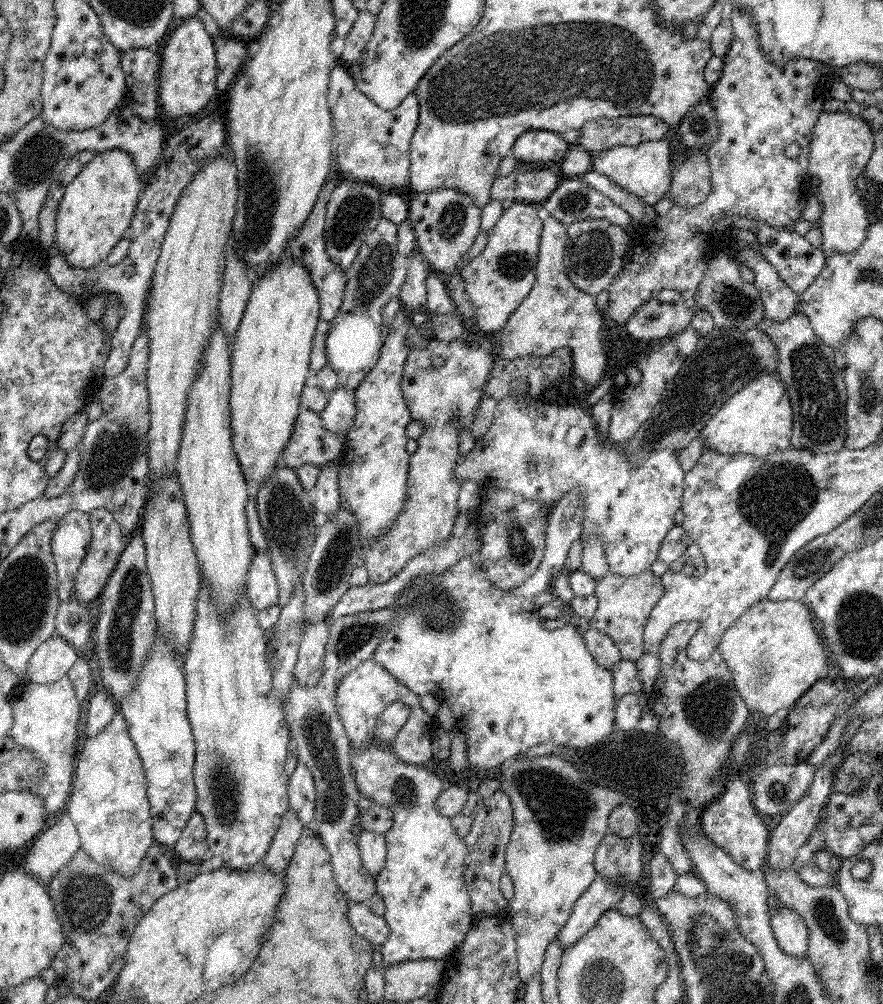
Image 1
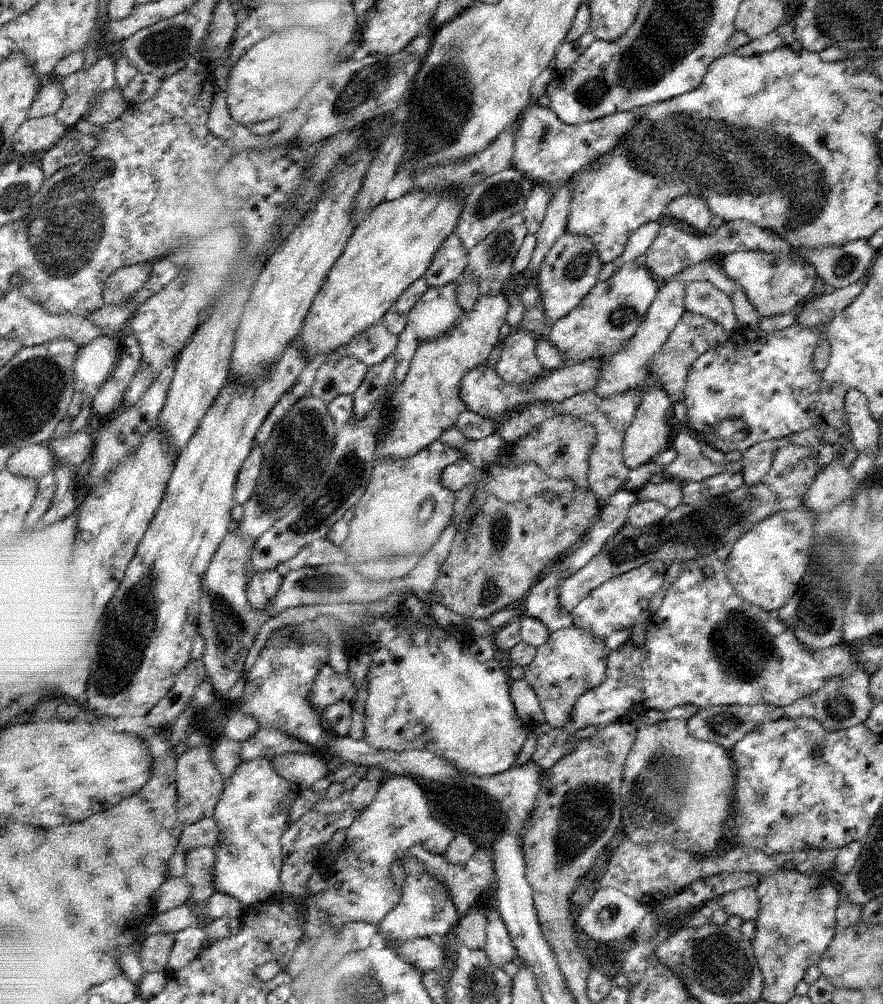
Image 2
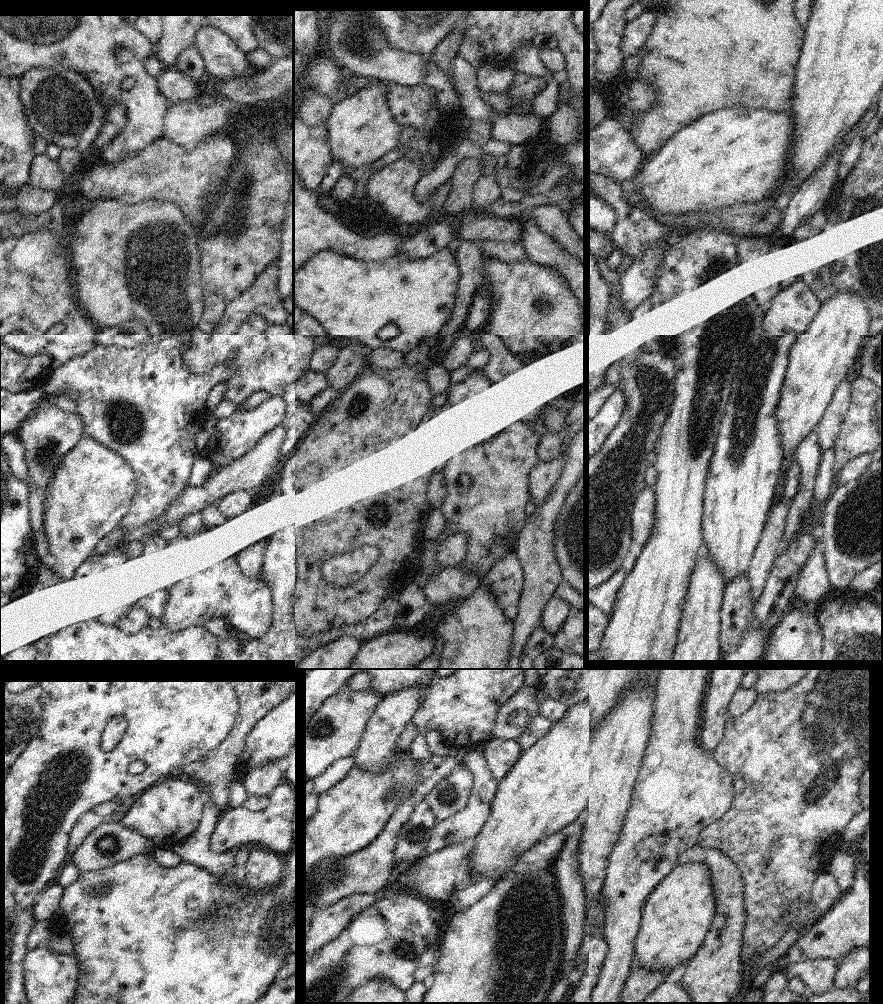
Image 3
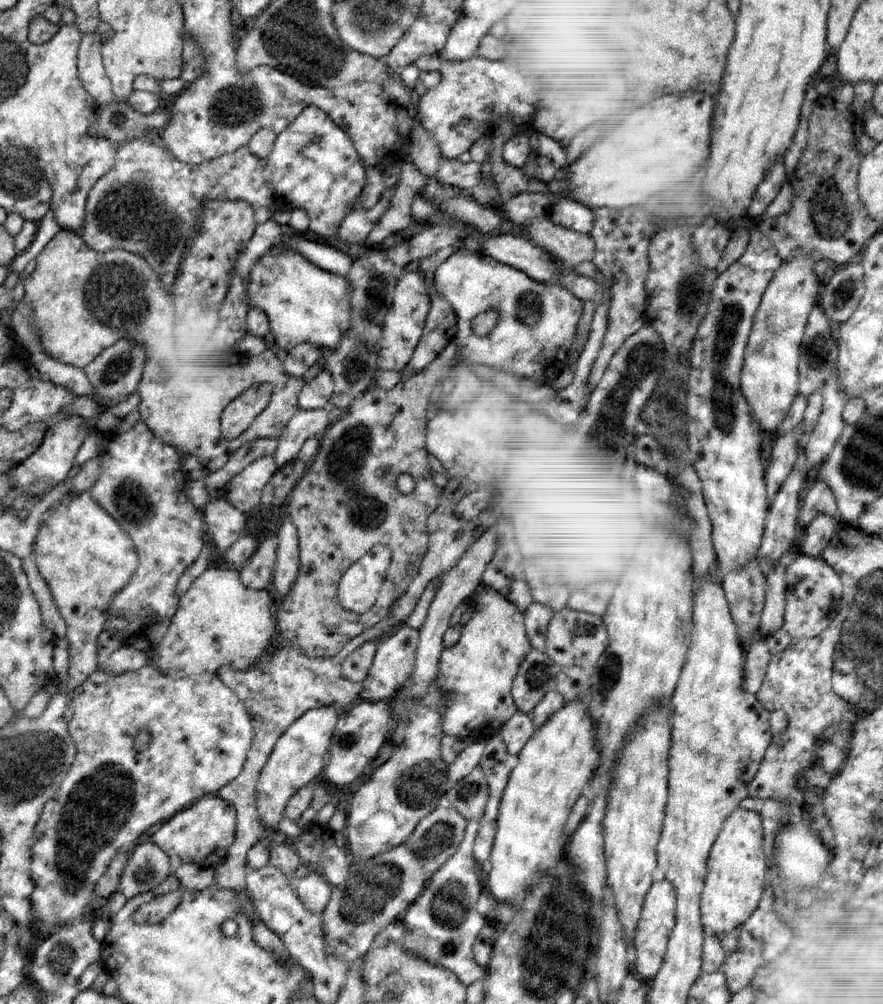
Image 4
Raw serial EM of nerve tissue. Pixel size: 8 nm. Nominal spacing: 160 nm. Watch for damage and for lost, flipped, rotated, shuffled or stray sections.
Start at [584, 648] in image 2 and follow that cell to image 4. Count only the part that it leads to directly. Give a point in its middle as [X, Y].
[82, 302]

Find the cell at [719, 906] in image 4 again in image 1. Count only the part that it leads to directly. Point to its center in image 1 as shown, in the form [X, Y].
[98, 204]

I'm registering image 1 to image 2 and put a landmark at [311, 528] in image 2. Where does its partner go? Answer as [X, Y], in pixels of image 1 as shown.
[337, 584]

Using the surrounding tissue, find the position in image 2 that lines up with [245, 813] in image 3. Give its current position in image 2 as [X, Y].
[699, 255]

